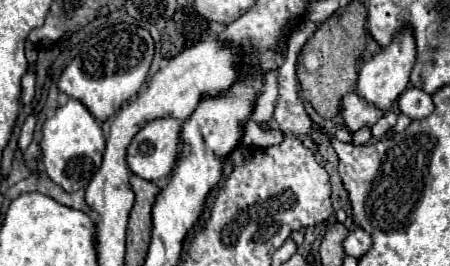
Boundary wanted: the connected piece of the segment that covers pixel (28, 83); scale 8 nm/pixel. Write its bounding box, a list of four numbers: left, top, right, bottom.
[22,70,34,104]

